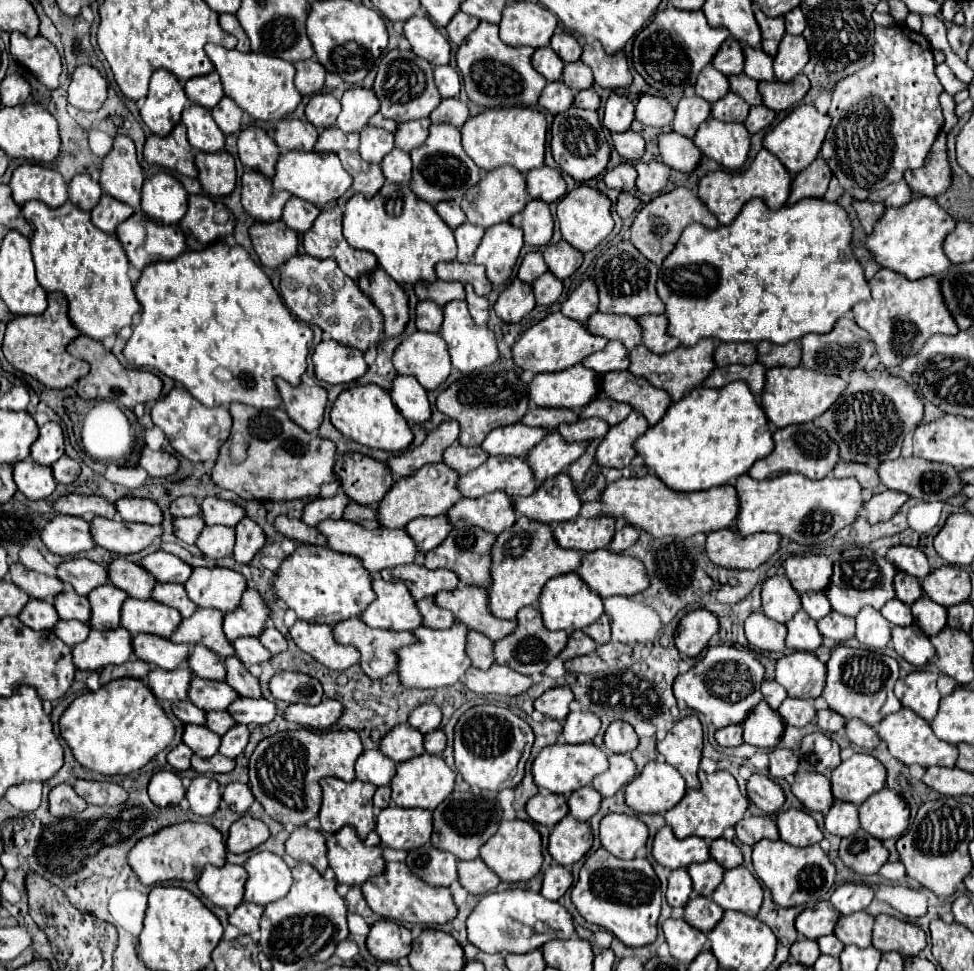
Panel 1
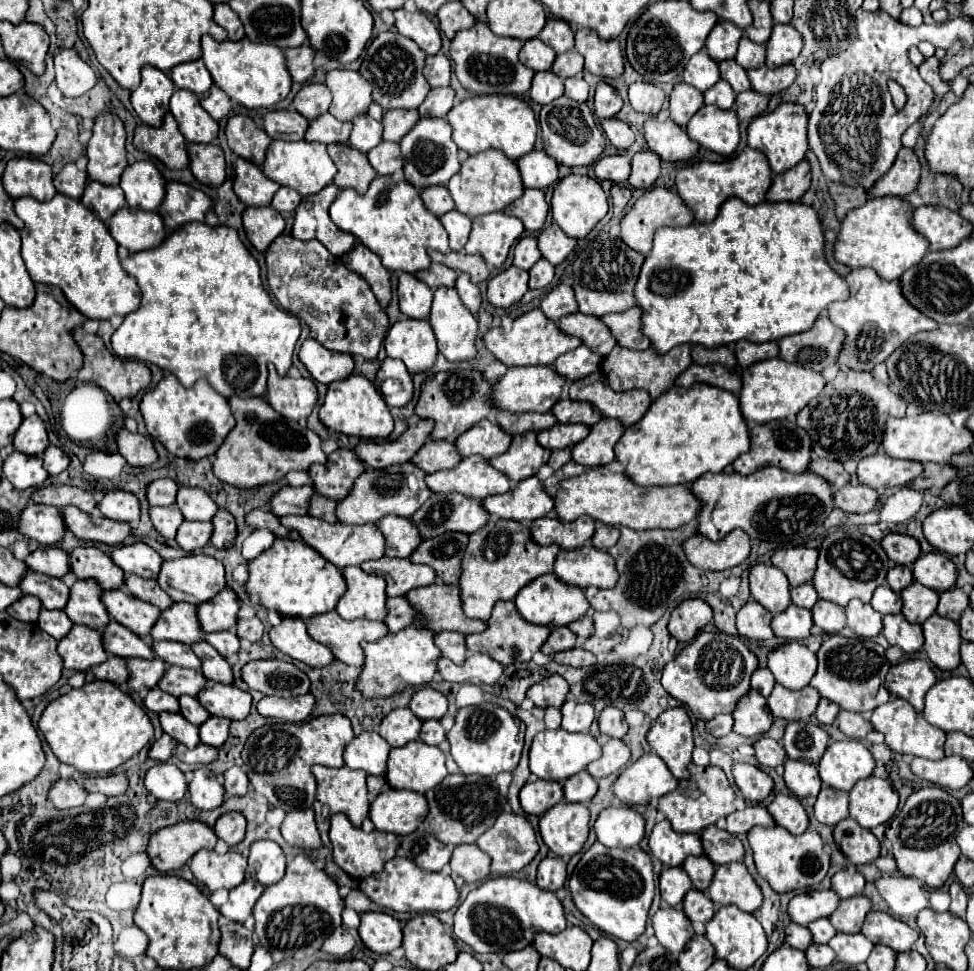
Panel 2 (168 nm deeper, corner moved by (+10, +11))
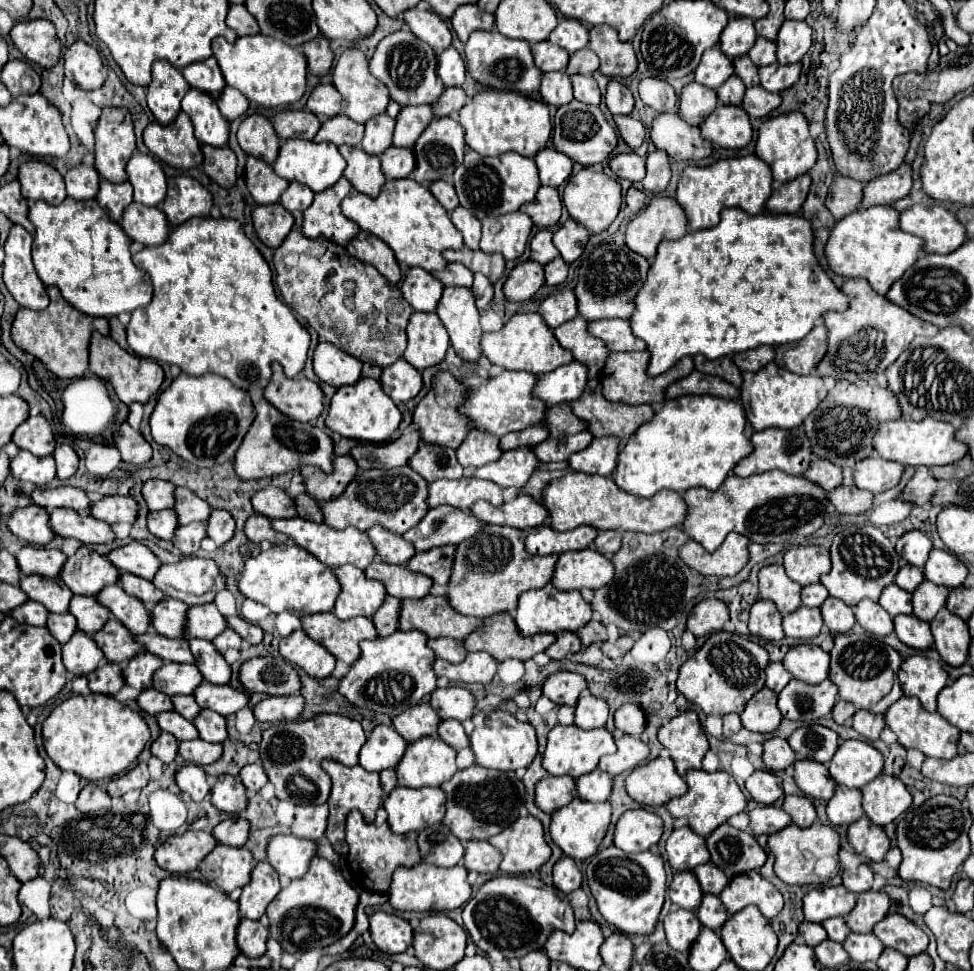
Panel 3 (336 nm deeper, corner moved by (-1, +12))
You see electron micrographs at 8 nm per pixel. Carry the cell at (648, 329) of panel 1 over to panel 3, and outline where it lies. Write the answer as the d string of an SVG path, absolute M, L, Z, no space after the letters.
M604 319L588 323L590 335L604 341L610 351L644 351L646 345L632 335L628 321L622 319Z

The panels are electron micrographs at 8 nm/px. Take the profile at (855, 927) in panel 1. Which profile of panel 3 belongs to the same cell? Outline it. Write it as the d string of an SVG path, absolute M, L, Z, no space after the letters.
M864 891L858 895L858 905L846 917L850 929L874 929L874 925L888 915L890 897L884 891Z

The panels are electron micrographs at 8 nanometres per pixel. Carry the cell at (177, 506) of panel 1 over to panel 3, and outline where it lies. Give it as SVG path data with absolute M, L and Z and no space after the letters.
M146 481L142 487L142 497L150 511L172 509L174 485L166 483L166 481Z

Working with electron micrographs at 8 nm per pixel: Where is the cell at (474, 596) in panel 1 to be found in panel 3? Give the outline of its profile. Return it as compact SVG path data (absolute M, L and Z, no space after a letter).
M428 595L424 599L406 599L400 605L398 631L422 631L430 639L452 637L462 641L470 631L482 627L482 619L466 617L452 611L446 597Z

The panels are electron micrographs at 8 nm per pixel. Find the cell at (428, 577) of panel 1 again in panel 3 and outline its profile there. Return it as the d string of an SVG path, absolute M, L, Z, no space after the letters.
M374 561L366 567L364 575L368 579L376 579L384 583L386 593L404 601L404 599L422 599L428 595L432 587L432 579L420 573L412 573L402 565L388 565L382 561Z

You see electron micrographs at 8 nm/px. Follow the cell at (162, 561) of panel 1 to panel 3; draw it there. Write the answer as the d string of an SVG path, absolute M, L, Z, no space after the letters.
M138 541L112 549L106 557L114 567L118 567L120 573L132 573L144 579L152 579L160 567L160 561L152 555L152 551Z

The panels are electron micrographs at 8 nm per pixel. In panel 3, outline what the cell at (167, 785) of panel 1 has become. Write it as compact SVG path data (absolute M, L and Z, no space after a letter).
M184 765L176 773L176 783L182 793L188 793L192 801L202 801L210 793L210 785L206 783L206 773L198 765Z

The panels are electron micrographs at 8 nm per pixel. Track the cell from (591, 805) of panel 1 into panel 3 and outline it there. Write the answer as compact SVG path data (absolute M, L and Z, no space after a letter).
M596 769L578 777L576 789L584 801L606 801L612 793L612 777L606 771Z

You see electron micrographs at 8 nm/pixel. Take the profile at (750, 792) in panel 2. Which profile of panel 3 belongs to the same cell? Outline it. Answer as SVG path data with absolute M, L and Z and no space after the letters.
M754 771L746 779L746 789L754 801L772 805L778 797L782 797L782 781L772 771Z

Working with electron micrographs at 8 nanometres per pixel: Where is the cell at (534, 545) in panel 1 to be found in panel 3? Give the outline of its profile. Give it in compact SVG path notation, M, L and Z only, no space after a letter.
M482 527L472 539L466 539L456 547L452 575L448 581L446 597L454 611L472 617L490 617L494 613L516 611L518 595L530 589L542 589L554 575L558 557L530 557L524 549L522 531L512 527Z

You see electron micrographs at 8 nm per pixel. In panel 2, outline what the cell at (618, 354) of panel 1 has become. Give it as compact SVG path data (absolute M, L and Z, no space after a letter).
M579 346L561 358L555 360L555 370L561 372L567 380L579 380L581 376L587 376L589 372L599 372L601 370L601 360L603 356L597 356L591 348Z

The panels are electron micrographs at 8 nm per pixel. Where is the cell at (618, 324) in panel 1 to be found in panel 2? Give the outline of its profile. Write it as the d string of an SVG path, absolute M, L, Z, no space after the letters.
M573 312L569 316L563 316L559 320L559 328L565 334L579 336L583 344L593 348L601 356L607 356L617 346L617 340L613 340L613 332L609 332L609 328L601 324L601 318L583 316L583 312Z

